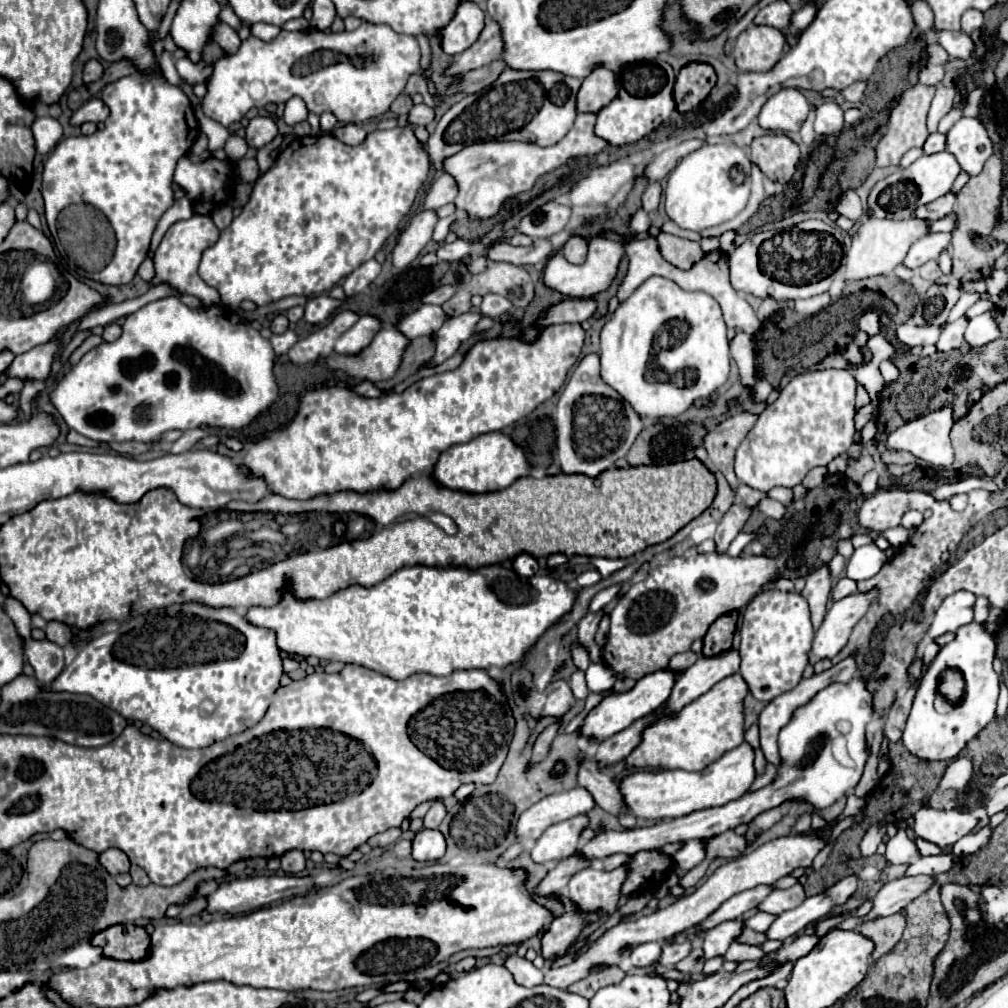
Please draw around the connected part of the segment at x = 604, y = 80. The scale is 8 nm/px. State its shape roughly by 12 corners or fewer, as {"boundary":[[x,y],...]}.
{"boundary":[[597,67],[583,79],[577,111],[597,113],[617,97],[617,75]]}

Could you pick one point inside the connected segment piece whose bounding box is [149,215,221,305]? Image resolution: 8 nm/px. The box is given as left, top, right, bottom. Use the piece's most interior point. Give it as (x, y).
(176, 260)

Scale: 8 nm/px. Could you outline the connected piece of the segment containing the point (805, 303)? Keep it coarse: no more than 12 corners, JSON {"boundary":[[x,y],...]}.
{"boundary":[[829,293],[797,299],[795,309],[803,315],[815,315],[831,303]]}

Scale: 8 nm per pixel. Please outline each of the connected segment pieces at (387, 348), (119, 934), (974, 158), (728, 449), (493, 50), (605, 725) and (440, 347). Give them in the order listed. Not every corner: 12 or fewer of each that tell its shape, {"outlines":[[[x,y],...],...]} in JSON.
{"outlines":[[[381,329],[359,355],[333,353],[331,369],[383,381],[395,375],[409,339]],[[111,925],[91,937],[105,957],[139,961],[149,935],[139,925]],[[961,117],[947,151],[979,175],[993,143],[979,117]],[[739,411],[705,437],[711,463],[737,489],[735,449],[757,421]],[[487,17],[479,39],[447,69],[463,75],[503,51],[501,25]],[[663,669],[587,713],[581,735],[597,743],[669,699],[675,673]],[[481,315],[447,317],[435,333],[431,363],[449,359],[471,337]]]}

